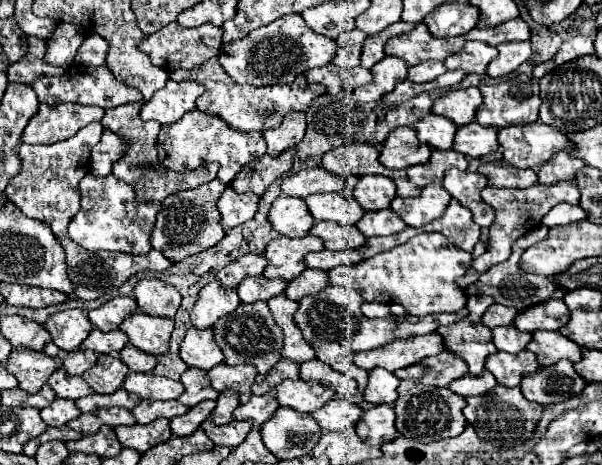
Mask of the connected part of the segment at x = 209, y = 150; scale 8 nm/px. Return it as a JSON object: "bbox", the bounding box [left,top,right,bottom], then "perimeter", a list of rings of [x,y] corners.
{"bbox":[157,112,265,184],"perimeter":[[[189,112],[185,114],[185,118],[169,124],[169,126],[161,126],[159,138],[157,138],[157,150],[159,150],[159,160],[175,172],[187,172],[187,170],[195,170],[201,168],[205,164],[211,162],[219,162],[221,164],[221,172],[219,172],[219,180],[223,184],[229,184],[235,174],[249,164],[251,160],[257,160],[265,154],[265,140],[261,134],[241,134],[239,130],[229,130],[229,126],[225,126],[225,122],[221,122],[221,118],[213,118],[205,112]]]}

